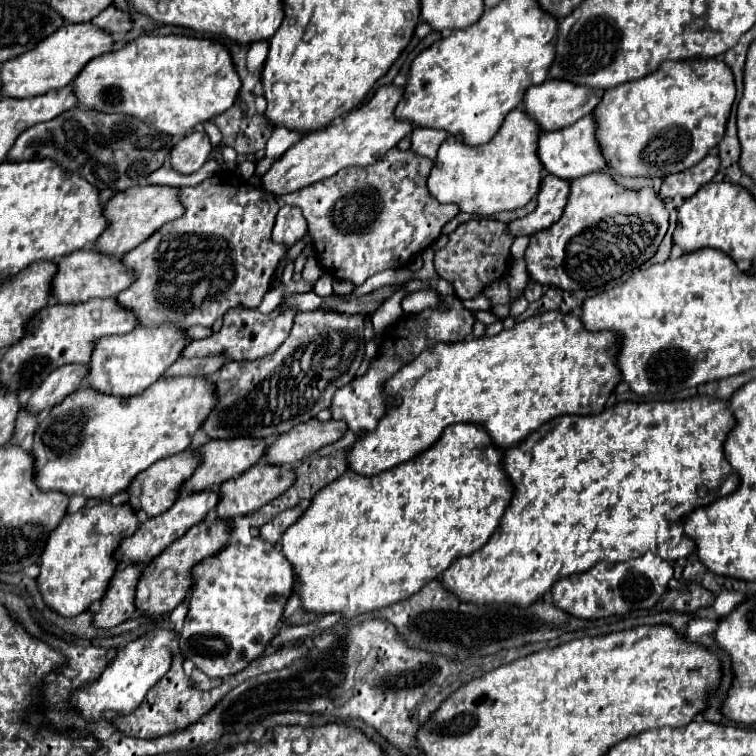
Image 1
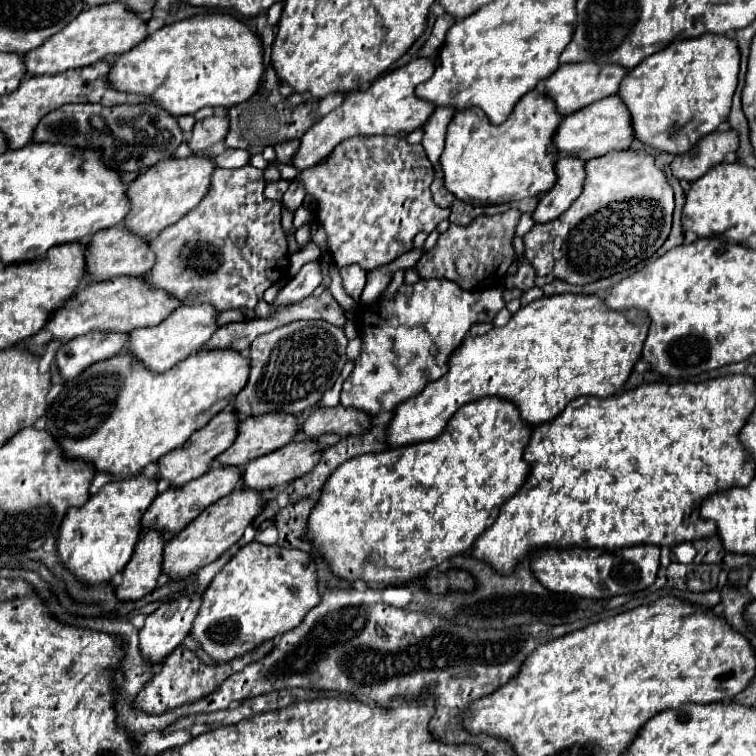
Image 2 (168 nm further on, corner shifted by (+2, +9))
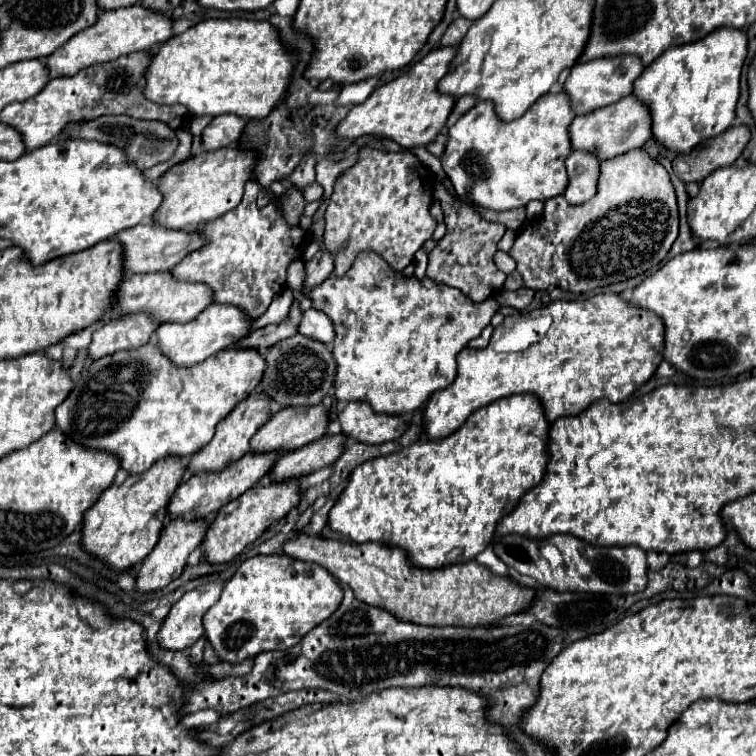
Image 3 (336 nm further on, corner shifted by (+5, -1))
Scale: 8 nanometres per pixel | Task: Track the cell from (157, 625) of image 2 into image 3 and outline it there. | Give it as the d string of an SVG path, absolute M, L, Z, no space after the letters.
M206 583L200 589L186 593L164 619L162 631L158 633L160 645L176 651L194 645L204 633L202 617L206 615L208 607L218 601L220 593L220 583Z

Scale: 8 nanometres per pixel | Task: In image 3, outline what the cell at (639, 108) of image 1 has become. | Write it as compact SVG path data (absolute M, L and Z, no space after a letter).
M722 29L698 43L666 49L644 69L634 85L634 95L650 107L652 133L658 143L678 153L690 153L698 143L724 133L734 123L746 51L746 31Z

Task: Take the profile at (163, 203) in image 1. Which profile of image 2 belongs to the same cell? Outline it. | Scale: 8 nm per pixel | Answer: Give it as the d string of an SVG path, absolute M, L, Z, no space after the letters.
M191 155L189 159L167 159L149 167L133 183L129 183L127 197L131 209L121 225L123 227L129 225L133 233L141 233L141 237L147 235L153 239L157 233L161 233L167 225L179 221L187 211L191 211L203 199L211 183L213 169L215 169L213 159L203 159L197 155Z

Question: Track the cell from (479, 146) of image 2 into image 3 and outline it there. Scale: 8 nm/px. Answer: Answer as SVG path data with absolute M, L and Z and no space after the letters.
M564 91L556 95L546 93L520 119L514 119L510 123L498 119L494 111L494 103L478 101L468 113L464 113L456 121L456 125L448 129L450 141L442 157L442 167L446 175L450 177L458 195L468 195L474 205L494 209L494 211L524 207L532 199L538 199L538 201L550 199L550 197L540 197L540 195L552 195L552 197L562 195L570 181L568 171L566 171L566 157L572 153L568 127L574 117L576 115L570 107L570 99L566 99Z

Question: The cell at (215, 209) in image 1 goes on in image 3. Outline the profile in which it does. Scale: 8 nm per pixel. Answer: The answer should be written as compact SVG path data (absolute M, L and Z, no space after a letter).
M248 181L246 183L246 191L244 191L244 199L242 203L232 209L230 213L206 223L202 227L202 233L206 233L206 239L208 243L198 249L198 251L192 251L194 255L186 255L186 259L182 259L174 269L172 269L172 275L180 281L190 281L190 283L206 283L212 291L214 291L214 301L216 303L230 303L230 305L236 305L240 309L244 309L248 315L252 317L260 317L266 307L270 305L272 297L282 291L284 287L284 281L286 281L286 269L292 261L298 261L304 253L304 247L308 241L308 231L302 231L300 225L288 225L284 215L282 215L282 209L280 209L280 203L278 201L270 201L266 207L258 209L256 207L256 181Z

